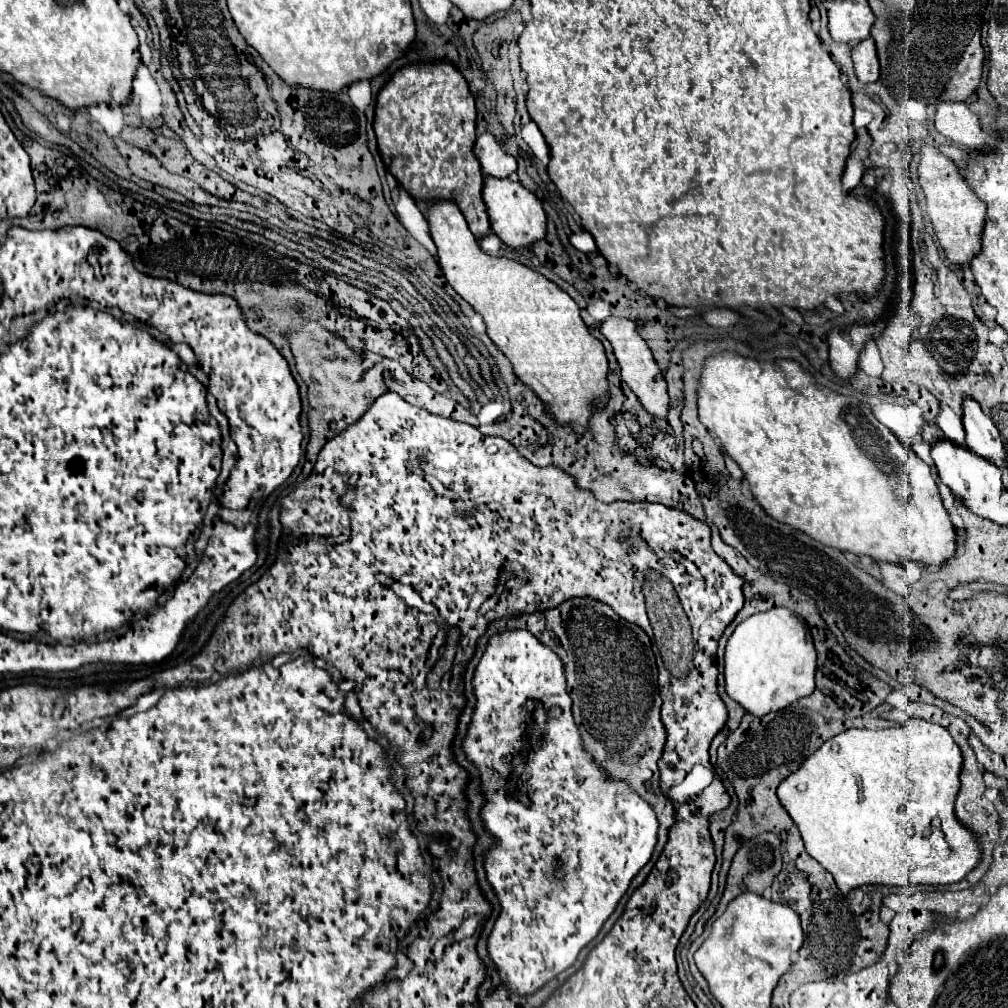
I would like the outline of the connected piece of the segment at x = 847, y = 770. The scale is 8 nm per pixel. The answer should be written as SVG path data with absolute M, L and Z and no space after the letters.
M912 718L902 726L884 728L884 730L866 730L866 728L852 728L846 730L828 742L824 742L802 766L798 772L790 774L780 786L778 786L778 800L782 802L784 810L792 816L796 822L802 840L806 844L808 854L818 860L836 880L840 890L846 894L848 890L862 886L862 884L890 884L890 886L910 886L910 884L954 884L960 882L980 860L980 842L974 834L968 834L960 822L956 822L954 814L954 800L956 800L956 780L960 776L962 768L962 752L958 744L952 740L950 732L938 724Z

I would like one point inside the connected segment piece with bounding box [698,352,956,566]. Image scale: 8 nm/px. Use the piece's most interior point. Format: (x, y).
(818, 461)

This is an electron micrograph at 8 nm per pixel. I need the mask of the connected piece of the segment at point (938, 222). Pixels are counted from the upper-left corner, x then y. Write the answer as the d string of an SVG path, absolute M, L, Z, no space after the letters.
M922 146L918 166L918 180L926 194L928 218L934 226L934 232L944 248L944 254L954 266L970 266L972 258L982 250L982 230L986 222L986 206L966 184L964 176L956 164L946 158L938 148Z

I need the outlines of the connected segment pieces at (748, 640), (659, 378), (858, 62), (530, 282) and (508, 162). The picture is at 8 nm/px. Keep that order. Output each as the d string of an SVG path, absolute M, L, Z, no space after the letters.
M786 608L758 612L740 622L726 644L724 688L746 712L764 716L812 694L816 650L806 622Z
M608 318L600 332L606 336L606 340L612 344L614 348L614 356L620 364L620 374L622 380L630 386L630 390L636 394L636 398L640 400L640 404L644 406L644 410L648 414L652 414L654 418L662 420L668 414L668 392L666 392L666 380L660 372L660 368L656 366L650 348L646 346L646 342L638 336L636 332L636 324L624 318Z
M866 38L864 42L858 42L852 48L852 60L854 60L854 72L860 82L876 82L880 76L880 64L876 56L876 46L872 38Z
M434 202L428 208L428 224L432 240L438 248L438 264L442 274L446 276L448 284L482 316L486 334L512 362L512 370L518 380L544 402L544 410L552 414L558 424L570 426L576 430L576 434L584 434L590 428L590 418L598 406L604 408L608 404L608 360L602 342L590 336L586 324L582 322L578 304L562 288L558 288L542 274L530 270L528 266L484 254L454 202Z
M488 132L476 138L474 154L482 166L484 176L508 178L512 172L516 172L516 160L510 154L506 154L502 146L496 142L496 138Z

